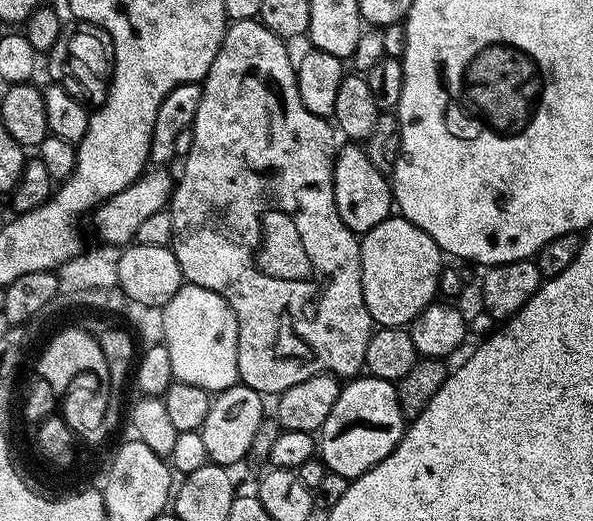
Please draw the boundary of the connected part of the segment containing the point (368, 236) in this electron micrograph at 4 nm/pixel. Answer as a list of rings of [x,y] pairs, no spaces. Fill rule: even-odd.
[[[402,215],[387,216],[382,222],[378,222],[378,226],[363,233],[360,240],[362,294],[366,302],[366,310],[370,310],[373,325],[381,328],[403,328],[411,325],[412,320],[418,318],[418,314],[422,314],[422,310],[426,310],[429,304],[437,299],[439,276],[445,264],[445,253],[440,251],[434,238],[430,238],[426,230],[414,226],[414,222],[410,222]]]

